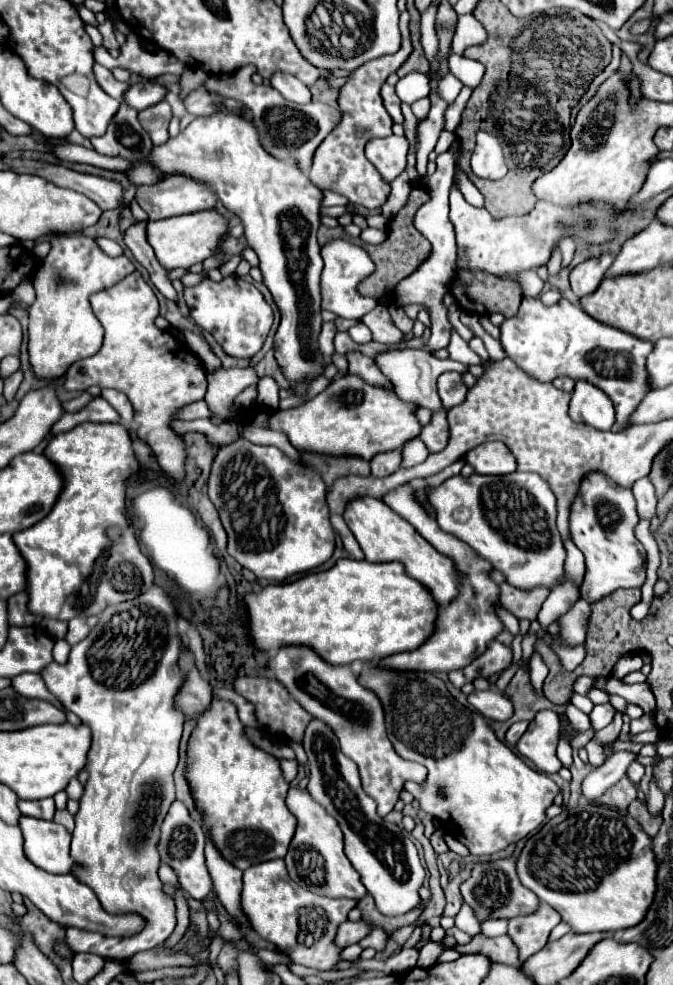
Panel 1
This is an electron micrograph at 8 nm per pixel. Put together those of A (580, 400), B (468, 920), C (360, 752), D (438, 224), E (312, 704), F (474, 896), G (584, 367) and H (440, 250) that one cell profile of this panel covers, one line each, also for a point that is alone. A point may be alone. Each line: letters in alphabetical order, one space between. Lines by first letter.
A
B
C E
D H
F
G

